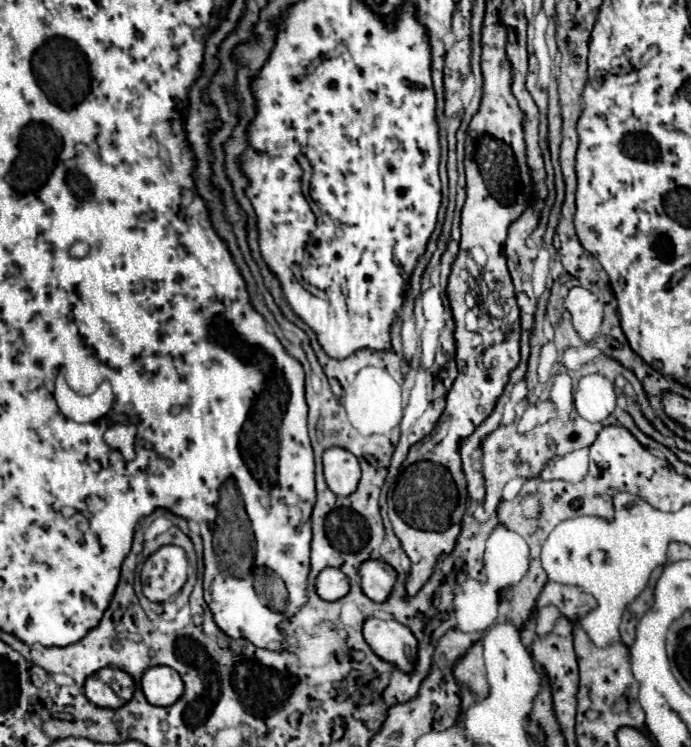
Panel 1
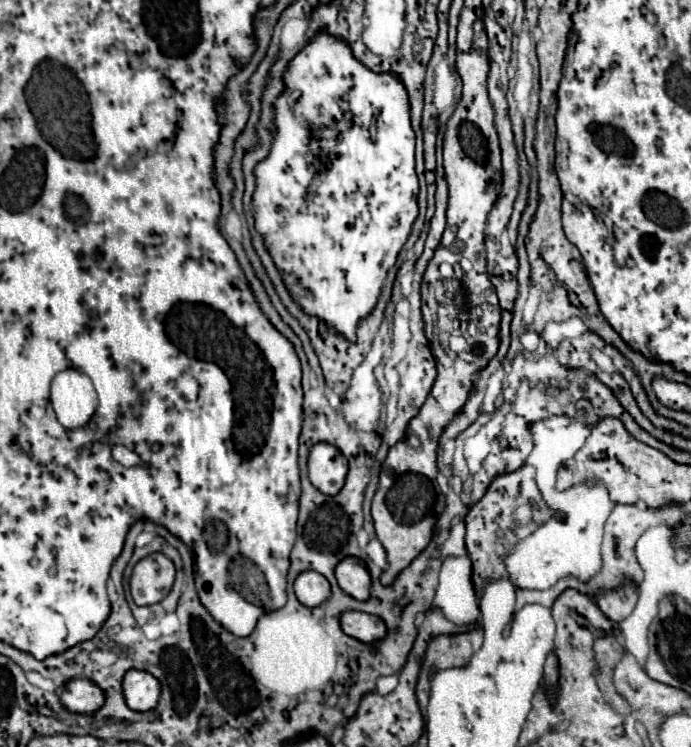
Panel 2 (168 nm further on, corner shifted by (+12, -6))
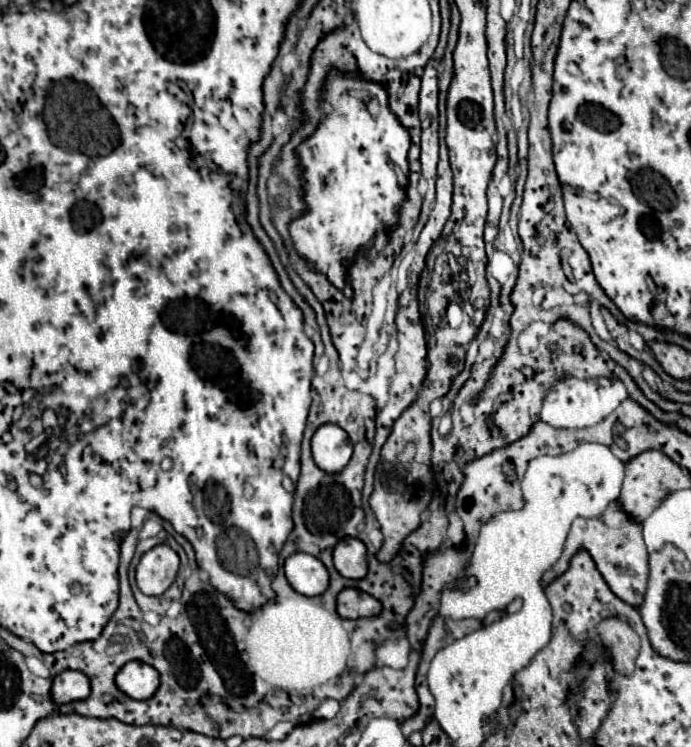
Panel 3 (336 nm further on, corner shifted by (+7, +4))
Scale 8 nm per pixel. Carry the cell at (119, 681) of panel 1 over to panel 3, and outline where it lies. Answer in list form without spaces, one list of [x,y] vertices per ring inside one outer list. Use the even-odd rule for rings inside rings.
[[[63,671],[53,679],[51,685],[51,699],[57,705],[81,701],[91,693],[89,679],[81,671]]]

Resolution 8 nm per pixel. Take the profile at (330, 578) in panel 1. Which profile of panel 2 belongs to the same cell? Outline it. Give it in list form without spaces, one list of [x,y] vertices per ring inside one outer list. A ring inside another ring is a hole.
[[[316,571],[300,573],[298,579],[294,581],[294,591],[296,591],[298,601],[306,607],[322,605],[332,593],[328,579],[324,579],[324,575],[320,575]]]

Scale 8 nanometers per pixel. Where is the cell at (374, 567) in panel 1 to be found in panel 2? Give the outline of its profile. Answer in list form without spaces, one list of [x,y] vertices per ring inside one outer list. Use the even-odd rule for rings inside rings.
[[[346,557],[336,567],[336,579],[344,593],[354,599],[368,601],[370,599],[370,573],[366,565],[356,557]]]

